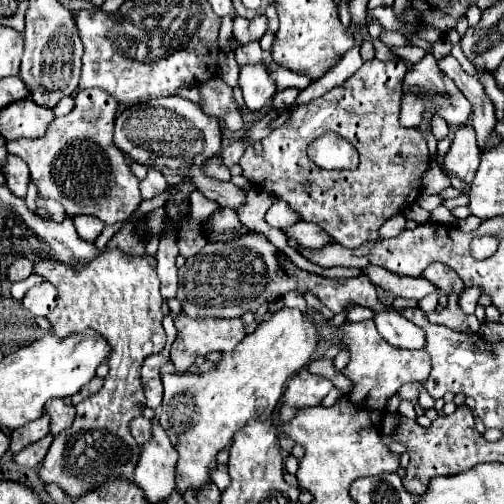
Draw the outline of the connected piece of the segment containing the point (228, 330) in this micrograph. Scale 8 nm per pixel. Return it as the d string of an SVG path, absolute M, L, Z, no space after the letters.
M184 312L174 316L174 324L178 330L178 336L170 348L170 362L178 372L188 370L196 358L206 356L208 352L230 352L234 350L244 338L246 338L246 326L242 318L206 318L206 320L196 320L186 316Z

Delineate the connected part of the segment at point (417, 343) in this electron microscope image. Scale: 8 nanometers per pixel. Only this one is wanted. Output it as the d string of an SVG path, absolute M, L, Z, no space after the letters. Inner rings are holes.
M380 312L380 314L374 314L374 322L380 336L388 344L396 348L408 348L408 350L424 348L424 336L426 336L424 330L412 324L410 320L406 320L404 316L396 312Z

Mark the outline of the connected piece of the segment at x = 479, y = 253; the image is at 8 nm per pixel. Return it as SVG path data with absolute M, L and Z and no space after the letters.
M474 236L472 244L470 244L470 254L476 260L484 260L488 256L492 256L498 248L498 236Z

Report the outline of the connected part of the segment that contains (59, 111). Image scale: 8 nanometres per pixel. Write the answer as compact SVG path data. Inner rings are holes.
M72 94L70 96L64 97L54 108L54 113L57 117L68 114L74 108L74 96L76 94Z

